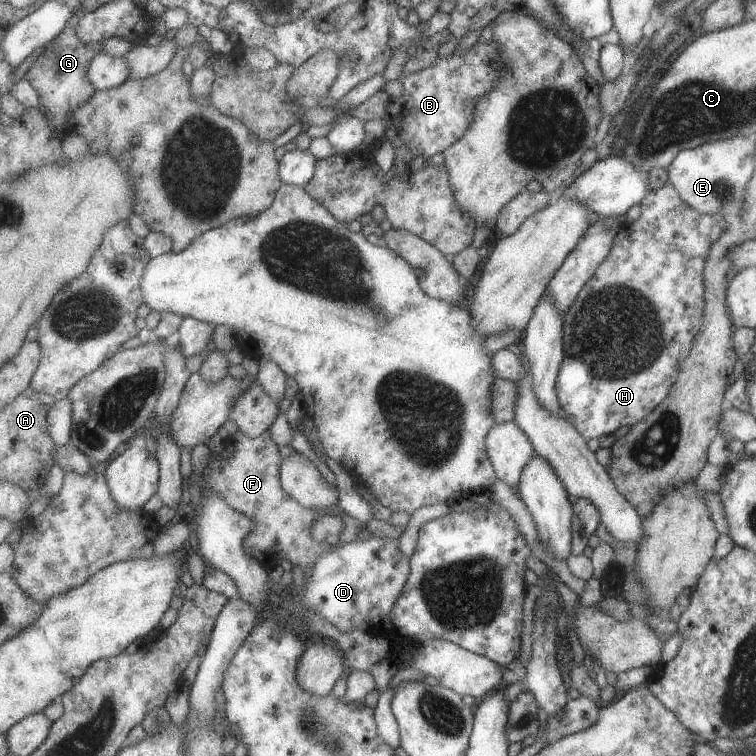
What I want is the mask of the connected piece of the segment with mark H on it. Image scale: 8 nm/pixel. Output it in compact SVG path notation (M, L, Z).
M667 182L659 190L649 191L640 200L639 217L617 230L615 238L613 238L613 246L611 246L607 258L603 259L603 262L599 264L591 278L583 284L583 288L577 293L573 304L567 308L563 315L563 358L556 374L555 394L565 418L583 437L584 441L612 434L620 426L633 426L633 424L637 424L651 410L659 406L659 403L663 402L665 396L669 394L673 382L677 380L679 363L687 358L687 354L691 350L691 342L693 342L695 334L701 328L701 317L703 316L703 307L705 306L705 298L703 298L703 294L705 294L703 288L703 268L705 268L707 252L709 252L709 248L711 248L711 244L715 242L715 239L719 238L728 229L728 226L726 220L723 220L717 214L700 215L691 206L683 204L673 186Z

